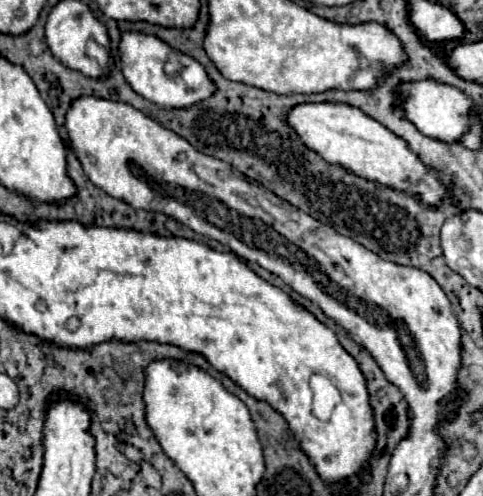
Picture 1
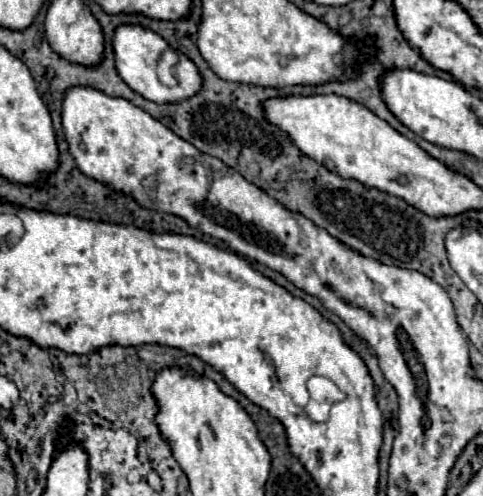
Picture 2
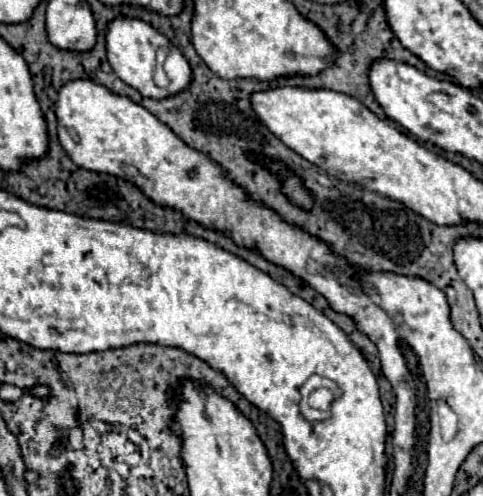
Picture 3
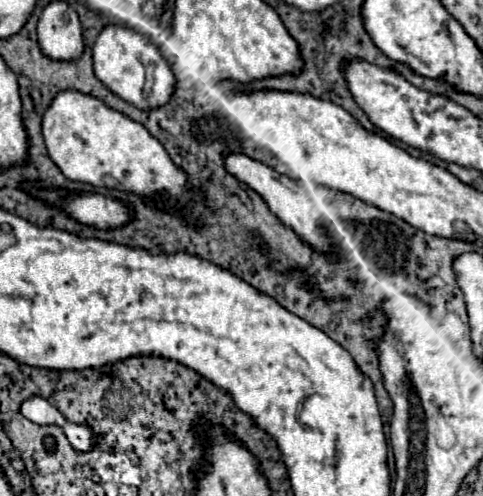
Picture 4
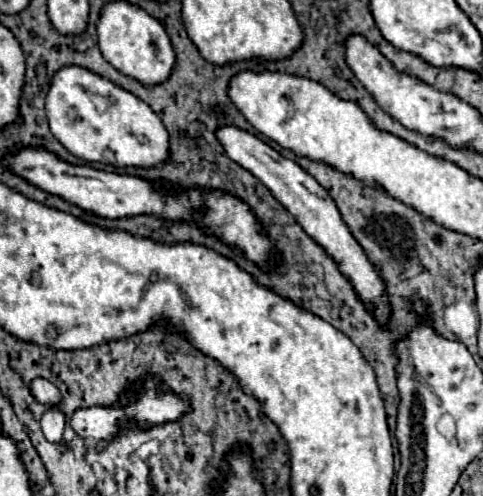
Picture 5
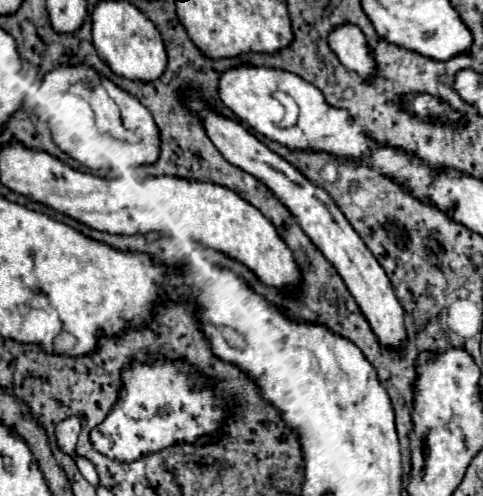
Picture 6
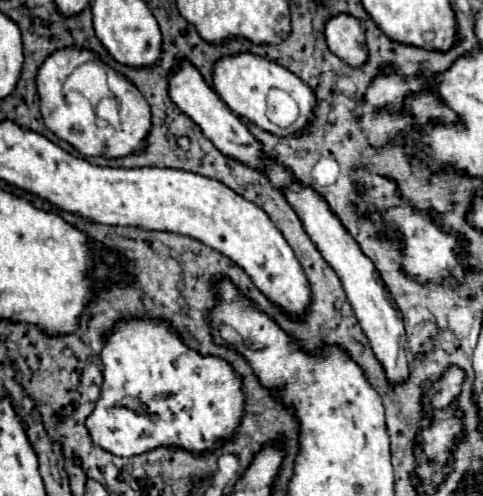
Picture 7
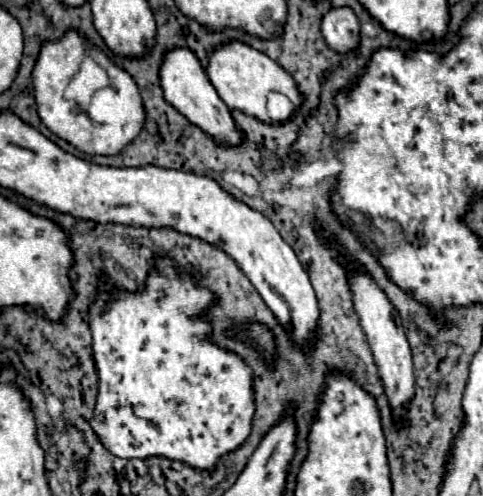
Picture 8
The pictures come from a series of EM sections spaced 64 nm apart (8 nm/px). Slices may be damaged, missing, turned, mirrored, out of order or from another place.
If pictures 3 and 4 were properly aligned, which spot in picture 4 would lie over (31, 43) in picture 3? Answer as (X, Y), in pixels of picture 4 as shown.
(22, 62)

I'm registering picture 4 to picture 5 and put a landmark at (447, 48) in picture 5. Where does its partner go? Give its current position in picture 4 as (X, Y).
(434, 55)

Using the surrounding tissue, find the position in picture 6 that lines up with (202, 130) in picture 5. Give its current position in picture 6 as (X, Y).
(202, 134)

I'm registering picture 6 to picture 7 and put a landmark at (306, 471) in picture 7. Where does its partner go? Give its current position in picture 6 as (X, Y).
(319, 477)

